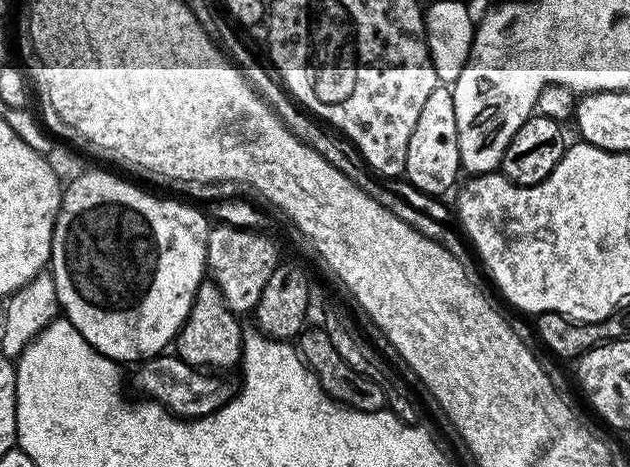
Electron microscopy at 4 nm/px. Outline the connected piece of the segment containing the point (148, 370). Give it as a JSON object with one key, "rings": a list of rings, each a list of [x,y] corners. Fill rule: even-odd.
{"rings":[[[176,355],[151,357],[141,362],[135,369],[138,370],[134,373],[134,385],[142,392],[139,394],[169,409],[175,417],[183,419],[206,417],[230,402],[232,396],[232,389],[218,378],[221,376],[211,375],[201,368],[184,363]]]}

